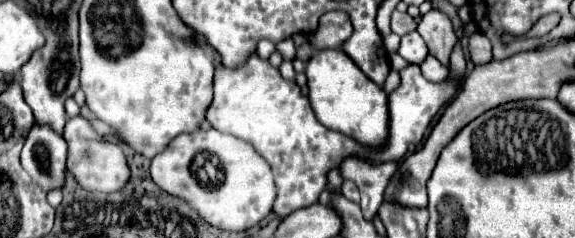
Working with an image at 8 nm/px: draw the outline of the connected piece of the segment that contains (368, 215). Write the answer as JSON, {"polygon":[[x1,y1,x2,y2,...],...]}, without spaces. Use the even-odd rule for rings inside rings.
{"polygon":[[349,158,343,160,341,172,345,180,355,180,355,184,361,188,361,212,363,218,373,222,381,202,383,202,383,192,393,178,397,170,397,162,385,162,379,166,373,166,365,160,359,158]]}

